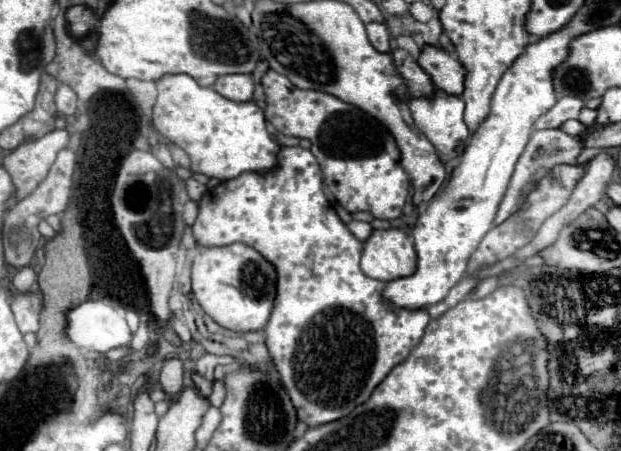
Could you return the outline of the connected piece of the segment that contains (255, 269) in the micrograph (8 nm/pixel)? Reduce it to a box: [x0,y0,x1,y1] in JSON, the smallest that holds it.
[192,244,276,332]

